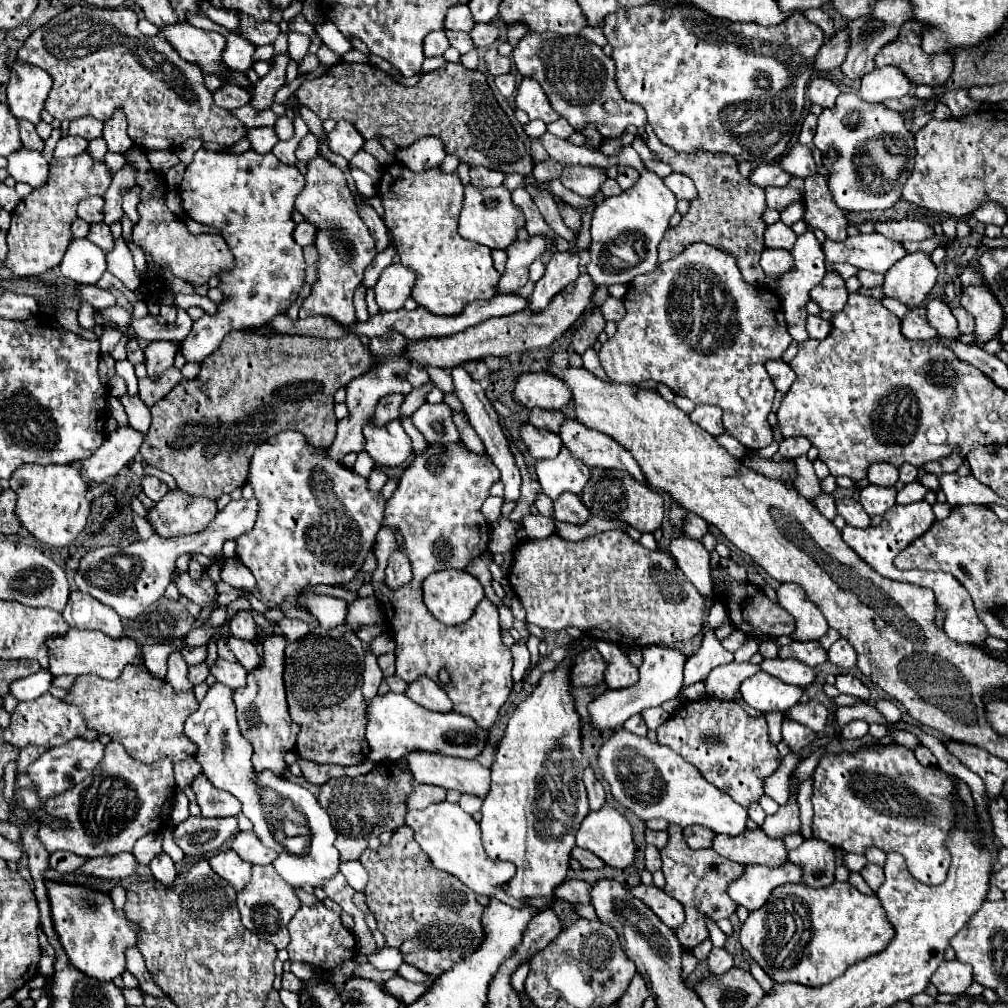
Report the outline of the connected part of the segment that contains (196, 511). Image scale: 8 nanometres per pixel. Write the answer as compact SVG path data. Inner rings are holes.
M172 491L158 501L148 517L156 533L168 539L206 529L216 513L216 501L194 499L182 491Z

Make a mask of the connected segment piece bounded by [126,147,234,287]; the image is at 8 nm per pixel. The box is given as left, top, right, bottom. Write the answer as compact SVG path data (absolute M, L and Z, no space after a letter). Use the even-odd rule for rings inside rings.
M130 147L126 151L126 163L136 169L136 186L142 187L140 193L140 203L138 203L138 213L140 221L134 225L134 241L148 253L152 253L154 261L158 267L168 265L174 275L182 277L190 285L204 285L208 283L210 277L220 275L224 271L234 269L234 255L230 253L230 247L220 235L206 235L204 233L204 243L194 243L194 235L188 231L186 223L178 219L168 207L166 199L160 195L152 195L154 188L163 185L166 181L160 173L156 173L146 157L146 151L142 147Z

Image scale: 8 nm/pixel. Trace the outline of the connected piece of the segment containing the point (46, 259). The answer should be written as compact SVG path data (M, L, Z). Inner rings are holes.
M88 151L74 159L54 157L50 161L50 179L46 187L40 187L40 191L32 191L26 199L20 201L20 205L12 213L12 225L6 233L6 241L10 247L6 267L18 277L26 277L42 275L44 271L60 265L72 241L70 223L76 219L78 203L90 195L104 197L110 183L112 175L108 167L100 161L94 161Z

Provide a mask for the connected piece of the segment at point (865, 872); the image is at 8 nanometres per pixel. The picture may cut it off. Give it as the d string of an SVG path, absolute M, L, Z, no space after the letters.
M868 863L862 871L860 871L860 875L864 877L864 881L870 885L870 889L878 889L882 883L884 883L884 871L882 871L882 867L878 867L878 865L872 865L872 863Z

